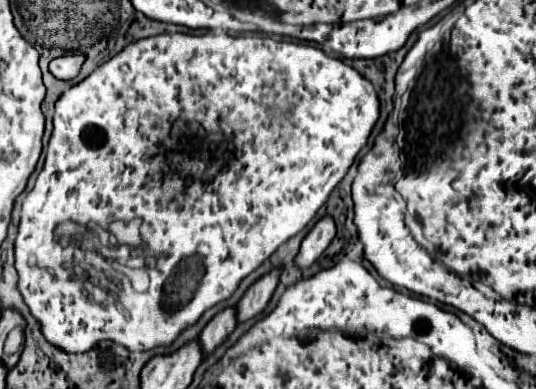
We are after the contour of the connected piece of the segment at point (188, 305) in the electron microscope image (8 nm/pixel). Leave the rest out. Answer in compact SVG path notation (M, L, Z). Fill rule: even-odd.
M206 33L206 35L158 35L158 37L148 37L140 39L136 43L130 43L124 51L120 51L116 57L100 65L90 77L86 77L80 85L74 85L62 93L62 97L56 101L56 111L54 111L54 131L52 139L48 145L46 153L46 163L44 163L34 191L26 195L26 201L22 205L22 215L20 215L20 227L18 227L18 237L16 237L16 269L20 275L18 289L30 307L32 315L40 321L44 337L56 345L62 347L66 353L84 353L92 349L98 341L102 339L112 339L118 341L120 345L128 347L130 351L148 351L158 345L170 345L182 329L188 325L196 323L200 315L216 305L218 301L228 299L240 281L252 273L264 259L268 259L280 243L284 243L288 237L294 237L300 233L306 223L316 215L316 211L328 201L332 189L342 181L350 165L354 163L356 153L366 145L374 123L378 121L378 95L376 89L370 85L366 77L362 77L354 67L346 65L344 61L326 55L322 49L312 47L312 45L300 45L300 43L290 43L290 41L274 41L272 37L232 37L232 35L216 35L216 33ZM222 131L232 145L230 147L230 159L226 165L218 171L218 175L210 183L200 183L202 173L206 171L206 159L222 159L222 153L216 151L210 155L204 151L202 155L186 155L186 153L176 153L174 149L184 143L184 151L190 147L198 147L200 141L206 141L210 135ZM64 219L74 219L78 223L100 223L106 227L112 221L132 221L132 219L142 219L140 225L140 235L142 243L146 243L146 249L156 255L158 263L154 269L148 269L150 273L150 287L144 293L134 291L132 283L118 273L116 269L108 269L108 261L102 259L100 255L88 255L88 251L78 249L74 243L66 249L60 247L56 241L54 229L58 223Z

